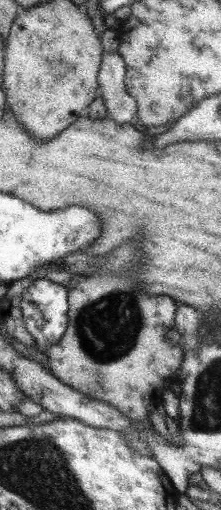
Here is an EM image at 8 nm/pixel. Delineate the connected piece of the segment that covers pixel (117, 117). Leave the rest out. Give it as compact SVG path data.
M104 52L97 76L98 93L106 109L106 117L118 125L135 122L136 101L125 89L125 70L118 53Z

